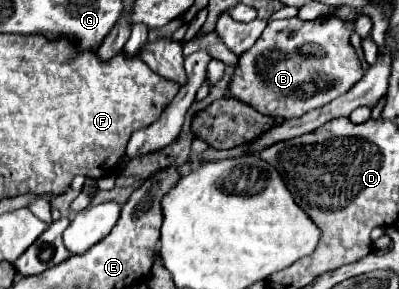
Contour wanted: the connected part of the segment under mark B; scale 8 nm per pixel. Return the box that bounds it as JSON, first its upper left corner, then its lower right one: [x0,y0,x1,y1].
[229,16,363,118]

